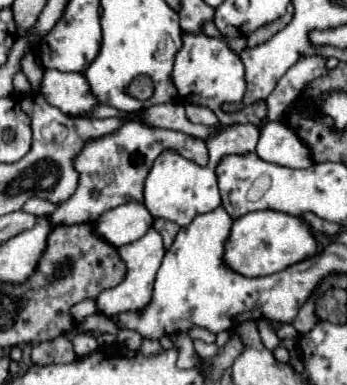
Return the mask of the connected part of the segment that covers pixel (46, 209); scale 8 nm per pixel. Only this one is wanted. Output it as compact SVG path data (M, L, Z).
M32 197L32 199L28 199L26 201L26 205L22 207L24 211L28 211L28 213L32 213L32 215L38 215L38 217L42 217L42 215L52 215L54 211L56 211L56 207L58 205L54 205L54 203L46 203L46 199L38 199L38 197Z

